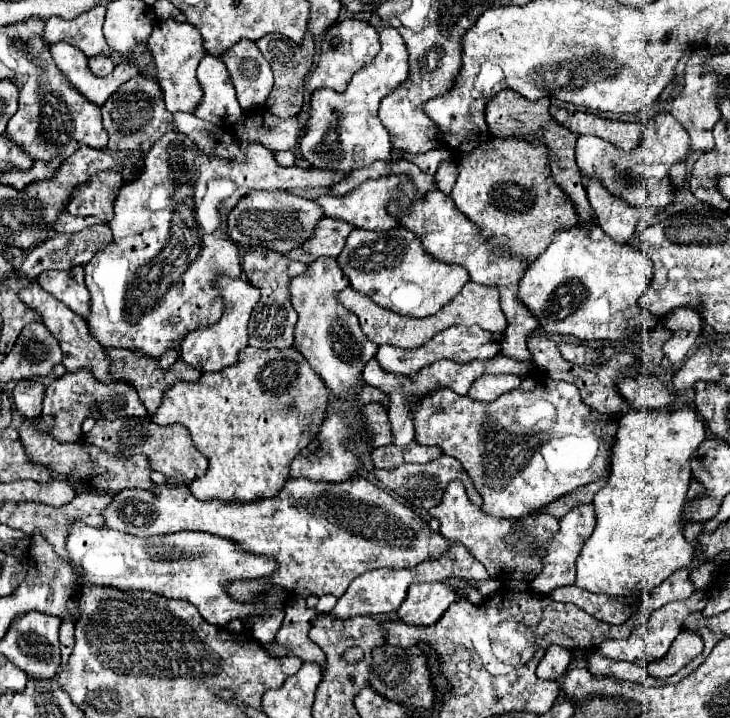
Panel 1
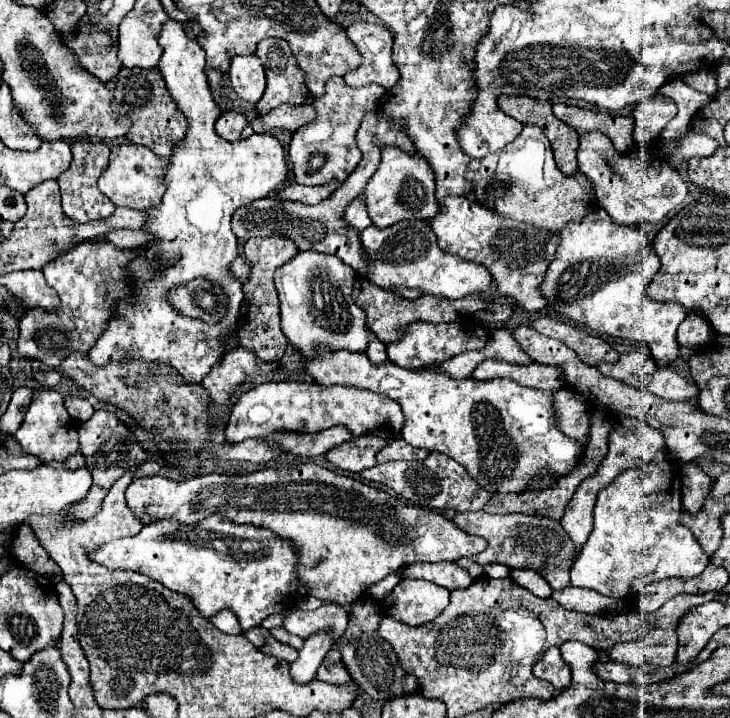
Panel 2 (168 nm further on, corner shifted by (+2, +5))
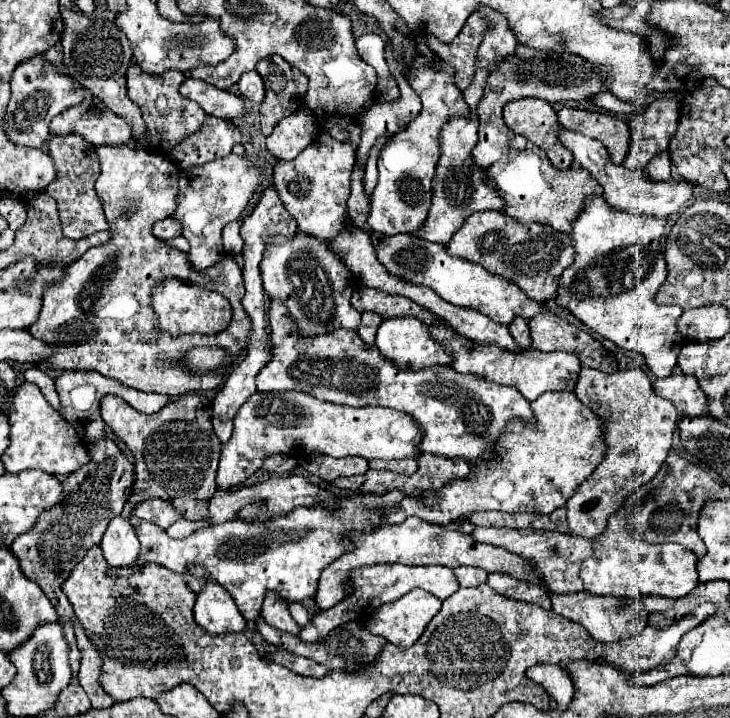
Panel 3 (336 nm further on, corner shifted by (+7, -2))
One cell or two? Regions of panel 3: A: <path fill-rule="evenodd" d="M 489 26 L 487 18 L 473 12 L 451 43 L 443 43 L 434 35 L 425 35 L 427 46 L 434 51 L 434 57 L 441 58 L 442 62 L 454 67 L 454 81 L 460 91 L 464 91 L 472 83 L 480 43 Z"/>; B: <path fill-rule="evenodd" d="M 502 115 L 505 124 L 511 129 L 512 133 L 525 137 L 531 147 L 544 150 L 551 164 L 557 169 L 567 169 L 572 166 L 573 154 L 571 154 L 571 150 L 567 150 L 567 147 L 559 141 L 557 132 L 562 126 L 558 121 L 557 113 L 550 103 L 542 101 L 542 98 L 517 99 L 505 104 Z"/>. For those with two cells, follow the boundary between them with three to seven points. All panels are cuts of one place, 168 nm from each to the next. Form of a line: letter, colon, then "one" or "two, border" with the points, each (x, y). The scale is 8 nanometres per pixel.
A: one
B: one

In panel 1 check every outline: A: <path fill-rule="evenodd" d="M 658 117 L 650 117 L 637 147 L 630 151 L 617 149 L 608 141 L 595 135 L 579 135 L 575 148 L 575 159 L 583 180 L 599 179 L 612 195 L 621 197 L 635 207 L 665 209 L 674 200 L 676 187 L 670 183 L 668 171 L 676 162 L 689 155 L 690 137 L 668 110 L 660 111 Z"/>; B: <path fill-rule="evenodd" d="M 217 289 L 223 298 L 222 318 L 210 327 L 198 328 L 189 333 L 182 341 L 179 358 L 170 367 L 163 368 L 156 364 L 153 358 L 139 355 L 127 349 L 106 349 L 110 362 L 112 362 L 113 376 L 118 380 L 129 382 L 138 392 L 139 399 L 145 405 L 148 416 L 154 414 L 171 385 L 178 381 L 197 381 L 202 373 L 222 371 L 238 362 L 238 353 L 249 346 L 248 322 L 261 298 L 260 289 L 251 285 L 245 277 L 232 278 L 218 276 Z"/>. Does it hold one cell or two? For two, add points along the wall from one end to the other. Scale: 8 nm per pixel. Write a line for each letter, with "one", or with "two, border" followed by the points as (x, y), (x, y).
A: one
B: two, border (179, 357), (190, 365), (201, 373)

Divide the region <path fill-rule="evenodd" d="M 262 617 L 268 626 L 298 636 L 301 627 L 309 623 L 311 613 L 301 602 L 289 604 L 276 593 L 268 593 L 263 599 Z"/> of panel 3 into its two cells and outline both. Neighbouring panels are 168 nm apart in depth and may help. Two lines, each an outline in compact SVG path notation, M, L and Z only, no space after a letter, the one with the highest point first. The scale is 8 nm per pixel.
M276 593L266 594L262 603L262 617L268 626L287 634L299 635L301 627L290 615L290 604Z
M301 602L290 604L290 615L300 627L304 627L311 619L311 613L308 612Z

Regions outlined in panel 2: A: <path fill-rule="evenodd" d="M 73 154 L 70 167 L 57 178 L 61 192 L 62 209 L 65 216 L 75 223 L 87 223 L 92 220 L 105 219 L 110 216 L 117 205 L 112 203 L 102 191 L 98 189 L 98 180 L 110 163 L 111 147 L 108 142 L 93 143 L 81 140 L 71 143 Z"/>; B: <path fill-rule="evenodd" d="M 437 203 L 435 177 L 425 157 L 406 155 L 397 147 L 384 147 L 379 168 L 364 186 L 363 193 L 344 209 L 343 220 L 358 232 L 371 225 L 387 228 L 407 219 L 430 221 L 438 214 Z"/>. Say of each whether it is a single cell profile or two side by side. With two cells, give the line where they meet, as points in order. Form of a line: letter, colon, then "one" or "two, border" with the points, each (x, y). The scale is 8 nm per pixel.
A: one
B: two, border (360, 197), (366, 211), (372, 224)

